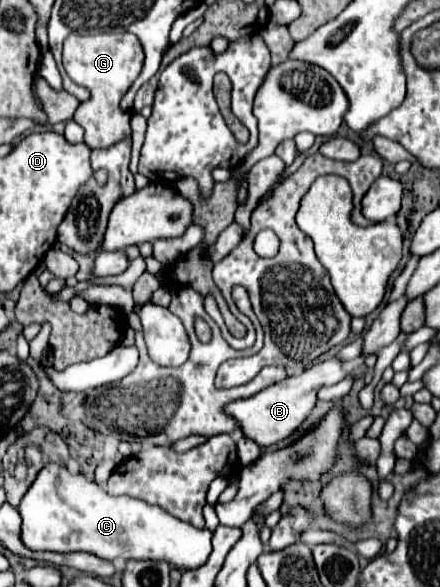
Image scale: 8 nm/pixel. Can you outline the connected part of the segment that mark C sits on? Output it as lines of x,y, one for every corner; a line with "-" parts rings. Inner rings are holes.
55,463
45,465
39,471
39,477
25,493
19,505
19,515
23,519
21,525
21,541
31,551
55,551
55,553
69,553
69,551
87,551
107,561
113,559
155,559
155,561
169,561
181,569
195,569
205,565
207,557
211,555
211,531
209,529
195,529
175,517
163,513
157,505
147,505
139,499
129,497
111,497
105,489
97,483
87,481
83,475
71,475
65,467

